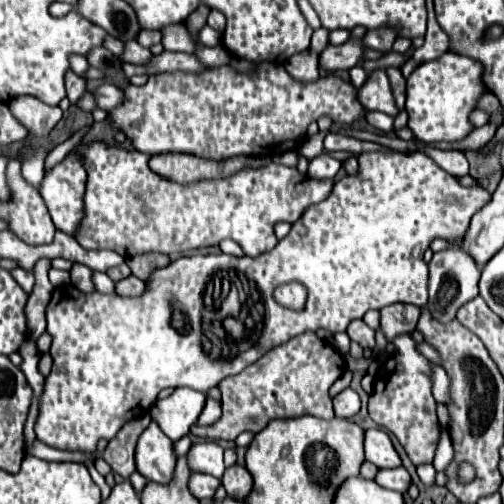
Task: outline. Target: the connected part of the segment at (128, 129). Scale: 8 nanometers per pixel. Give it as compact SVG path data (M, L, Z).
M262 63L254 77L234 73L234 69L216 67L202 77L186 77L184 73L158 73L150 75L142 87L130 85L126 91L126 105L110 111L114 125L120 127L134 147L148 155L160 153L188 153L200 159L226 161L238 155L254 155L264 159L278 159L286 151L298 149L306 135L308 125L328 115L334 123L352 125L366 117L366 109L358 101L358 89L334 73L326 73L316 81L298 81L278 63Z

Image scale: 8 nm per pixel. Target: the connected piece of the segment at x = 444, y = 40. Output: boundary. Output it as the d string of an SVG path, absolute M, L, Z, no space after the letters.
M428 19L428 31L426 31L426 41L422 47L414 51L414 59L418 63L432 61L446 53L450 49L450 37L444 33L444 29L438 25L436 19Z

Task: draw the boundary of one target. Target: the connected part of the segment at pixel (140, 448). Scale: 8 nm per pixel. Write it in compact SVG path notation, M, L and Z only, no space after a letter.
M152 421L140 435L136 445L136 471L148 481L170 483L174 477L176 453L174 443L164 435L164 431Z

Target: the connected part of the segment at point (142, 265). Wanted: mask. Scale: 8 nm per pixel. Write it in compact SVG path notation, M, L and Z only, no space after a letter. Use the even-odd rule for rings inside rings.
M146 253L142 257L128 257L126 263L132 269L132 275L140 277L142 281L148 281L152 271L166 267L170 263L170 259L166 255L160 255L160 253Z

